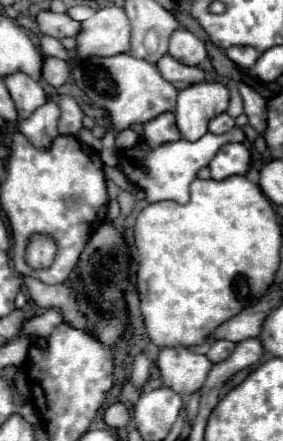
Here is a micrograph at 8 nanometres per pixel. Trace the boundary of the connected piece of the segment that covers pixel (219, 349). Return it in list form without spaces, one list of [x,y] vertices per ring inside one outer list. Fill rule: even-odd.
[[[218,340],[218,342],[214,342],[214,346],[210,348],[210,352],[206,354],[214,364],[216,362],[222,362],[222,360],[226,360],[232,352],[234,352],[234,348],[236,348],[236,344],[234,342],[228,342],[228,340]]]

